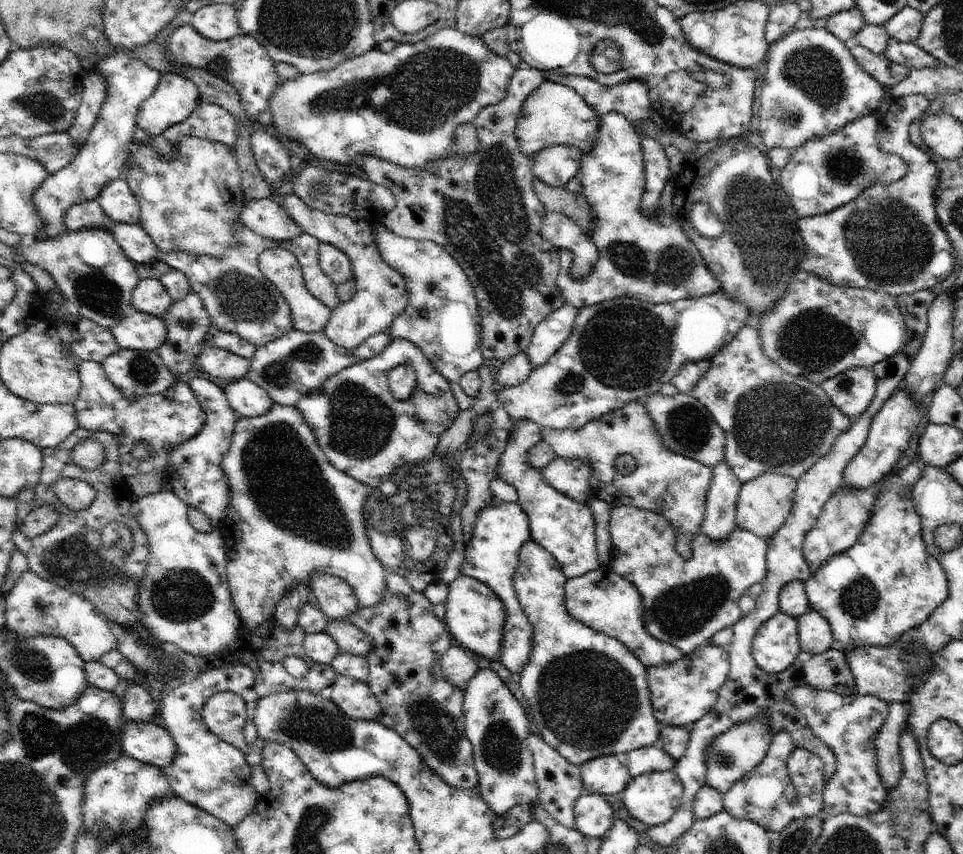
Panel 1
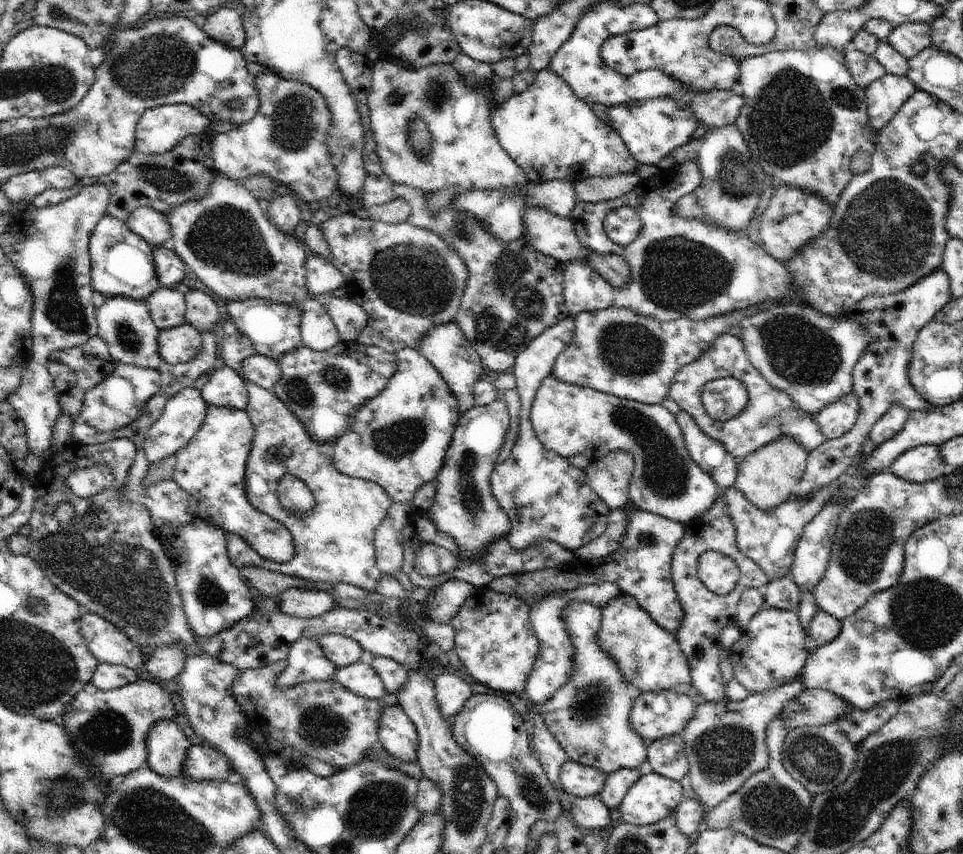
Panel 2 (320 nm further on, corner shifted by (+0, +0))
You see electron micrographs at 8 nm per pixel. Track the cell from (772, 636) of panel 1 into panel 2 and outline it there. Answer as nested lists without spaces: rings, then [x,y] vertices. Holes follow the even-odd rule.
[[[763,608],[754,615],[742,631],[742,636],[729,650],[733,678],[749,693],[774,690],[791,683],[800,674],[804,674],[810,643],[806,642],[806,638],[807,634],[796,611]]]

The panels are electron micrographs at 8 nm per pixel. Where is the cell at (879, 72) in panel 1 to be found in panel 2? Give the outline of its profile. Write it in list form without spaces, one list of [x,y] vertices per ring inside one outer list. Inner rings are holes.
[[[847,49],[845,59],[853,81],[865,89],[877,78],[882,78],[887,72],[884,66],[874,58],[874,55],[864,54],[861,50]]]

